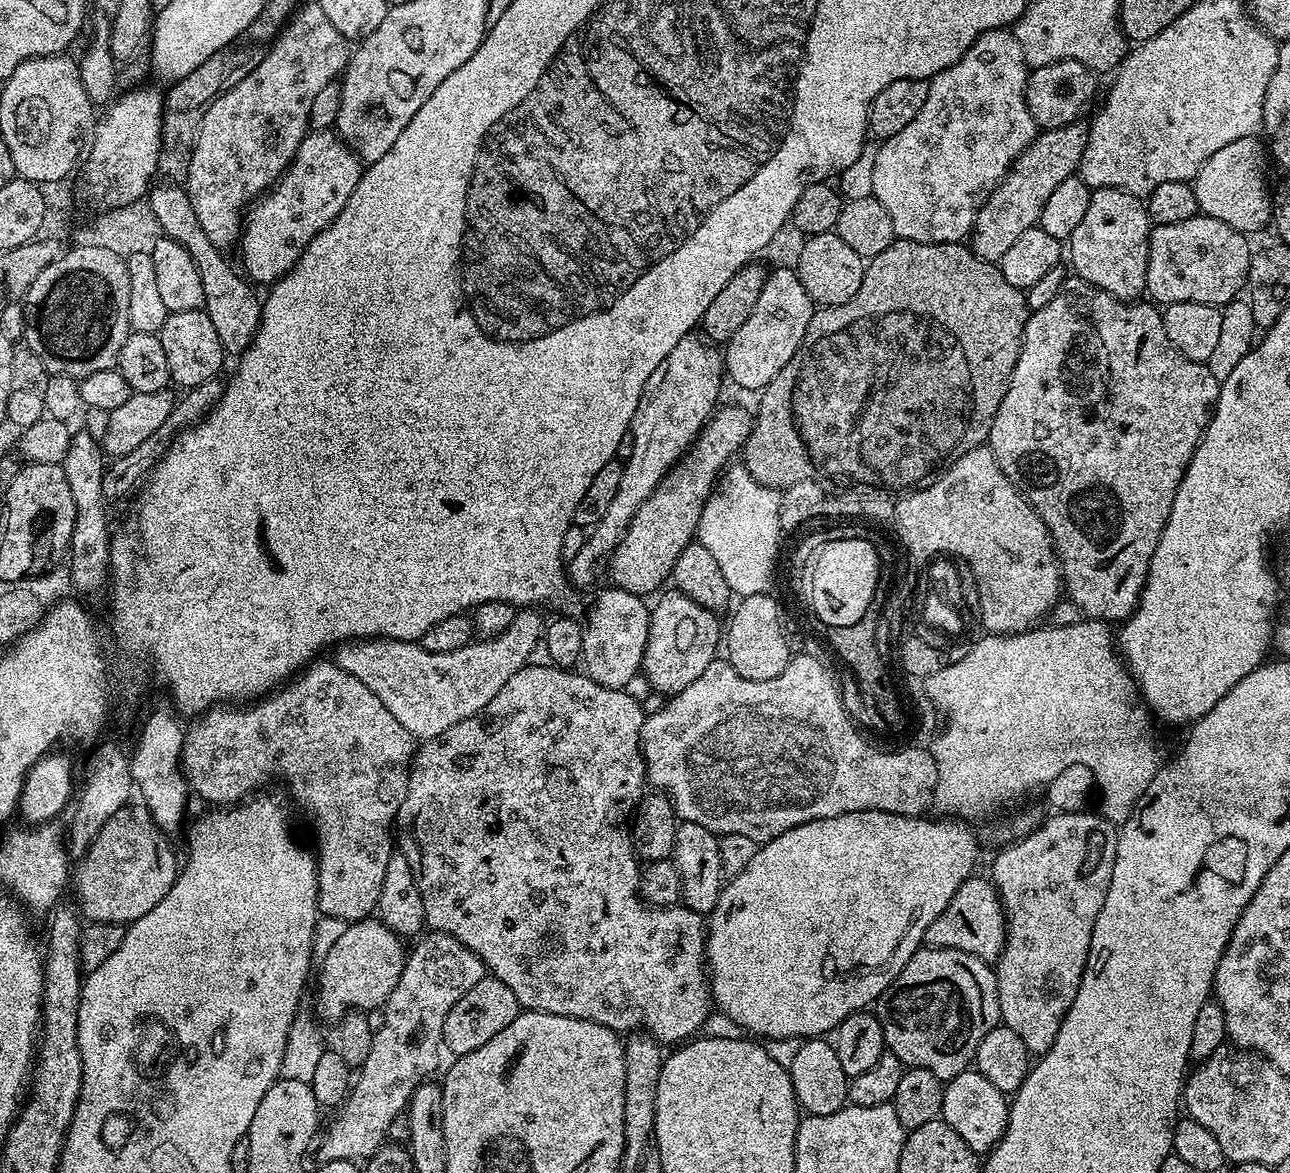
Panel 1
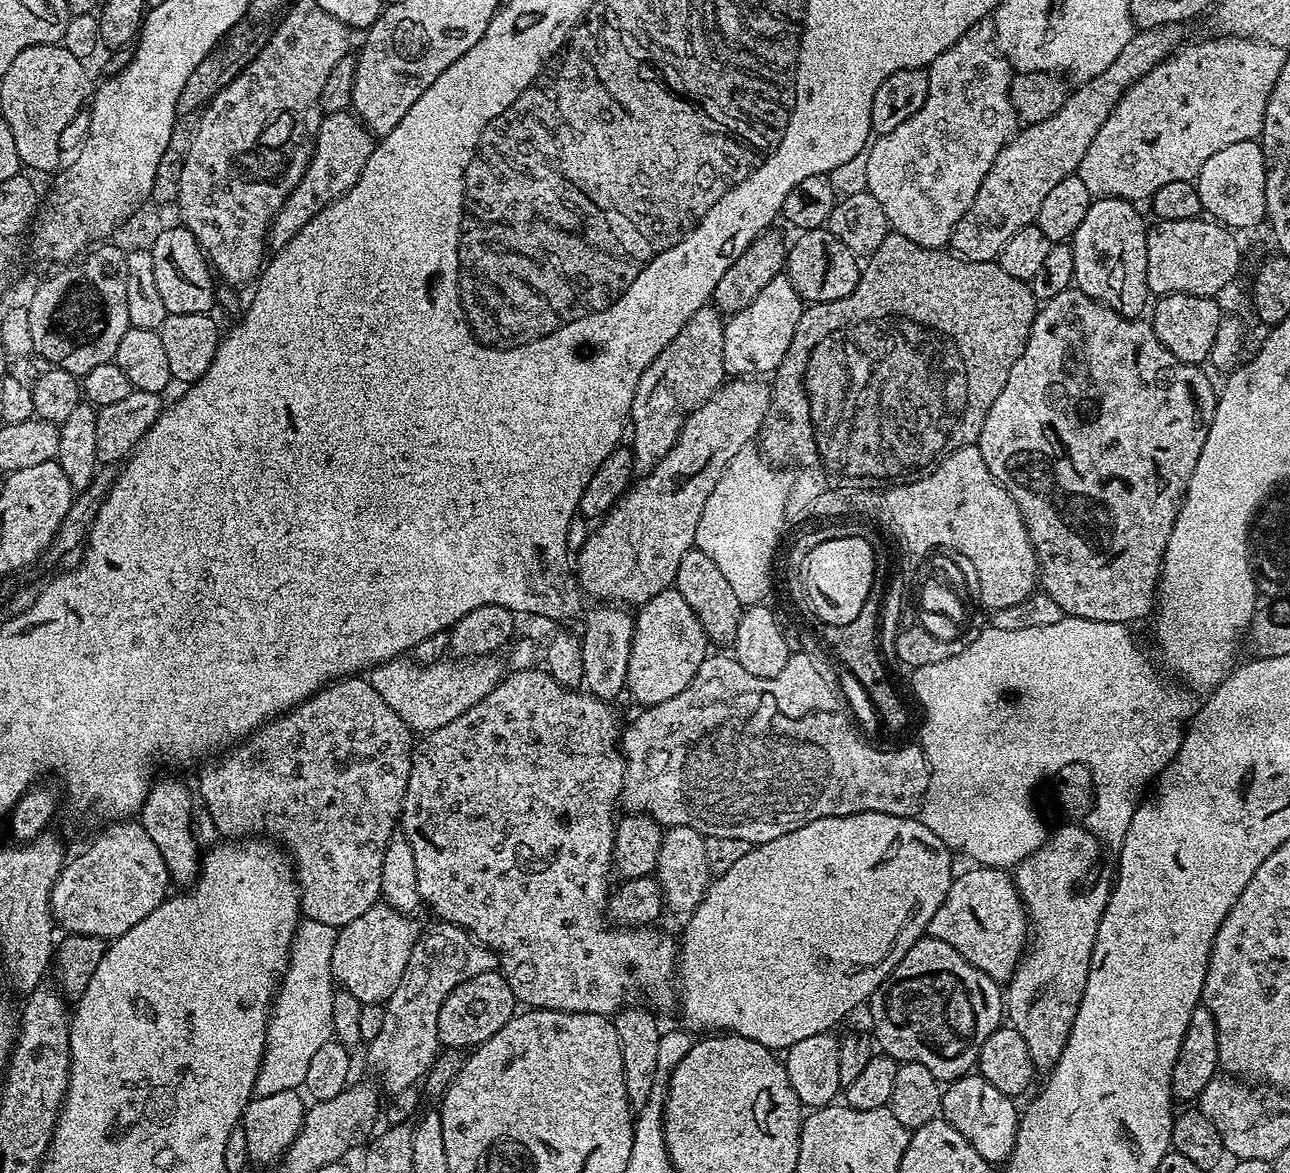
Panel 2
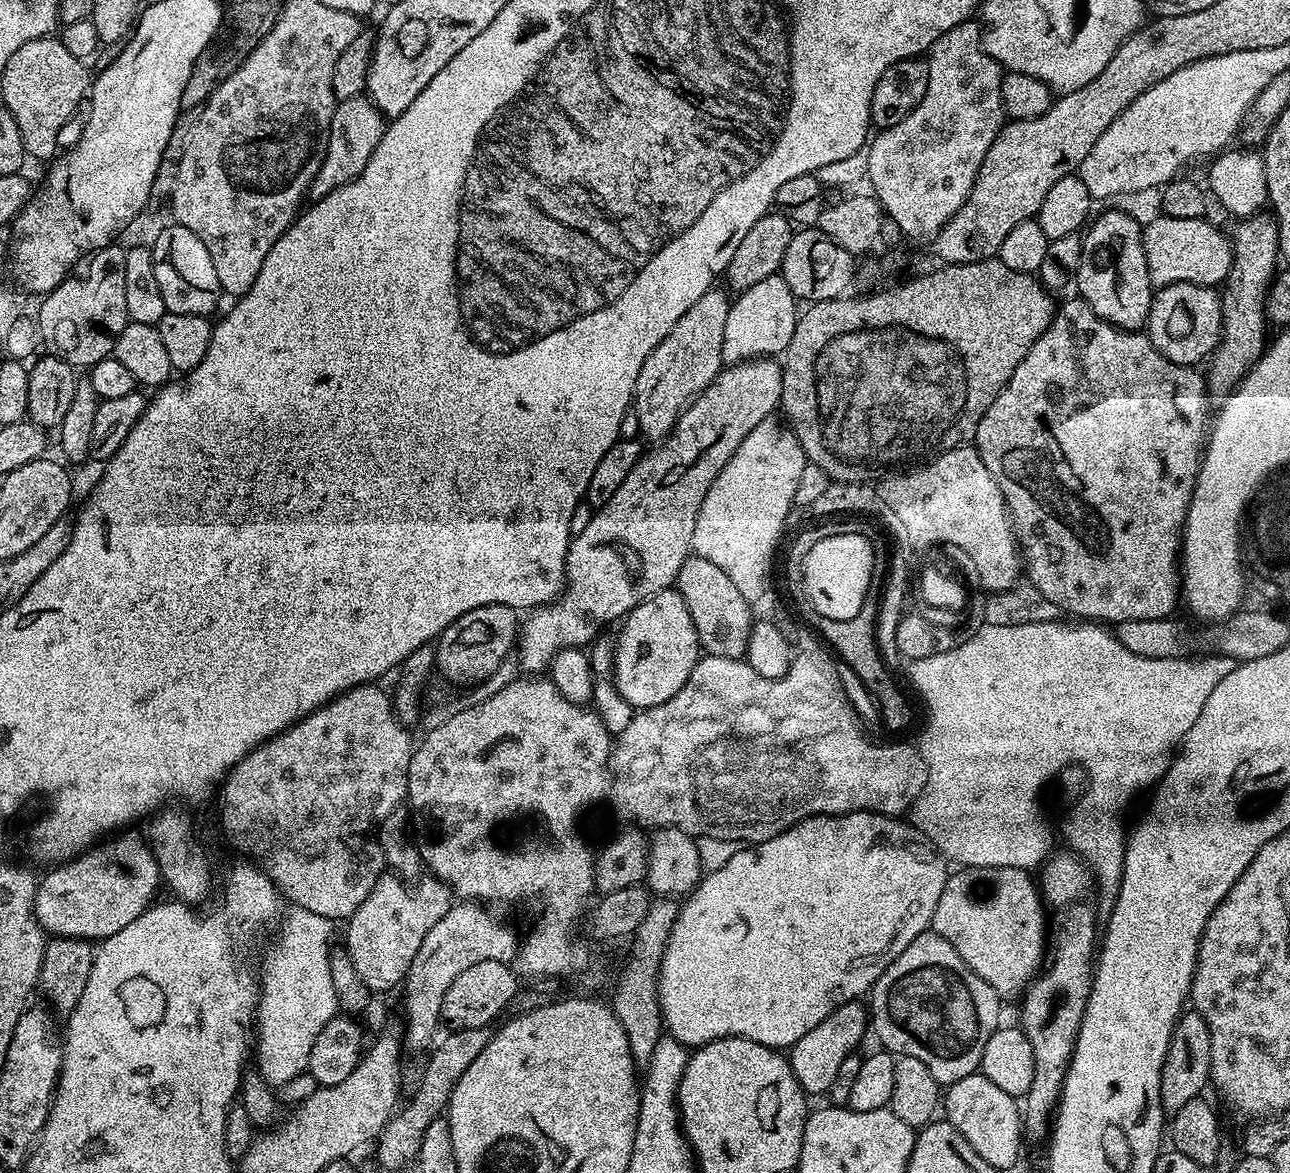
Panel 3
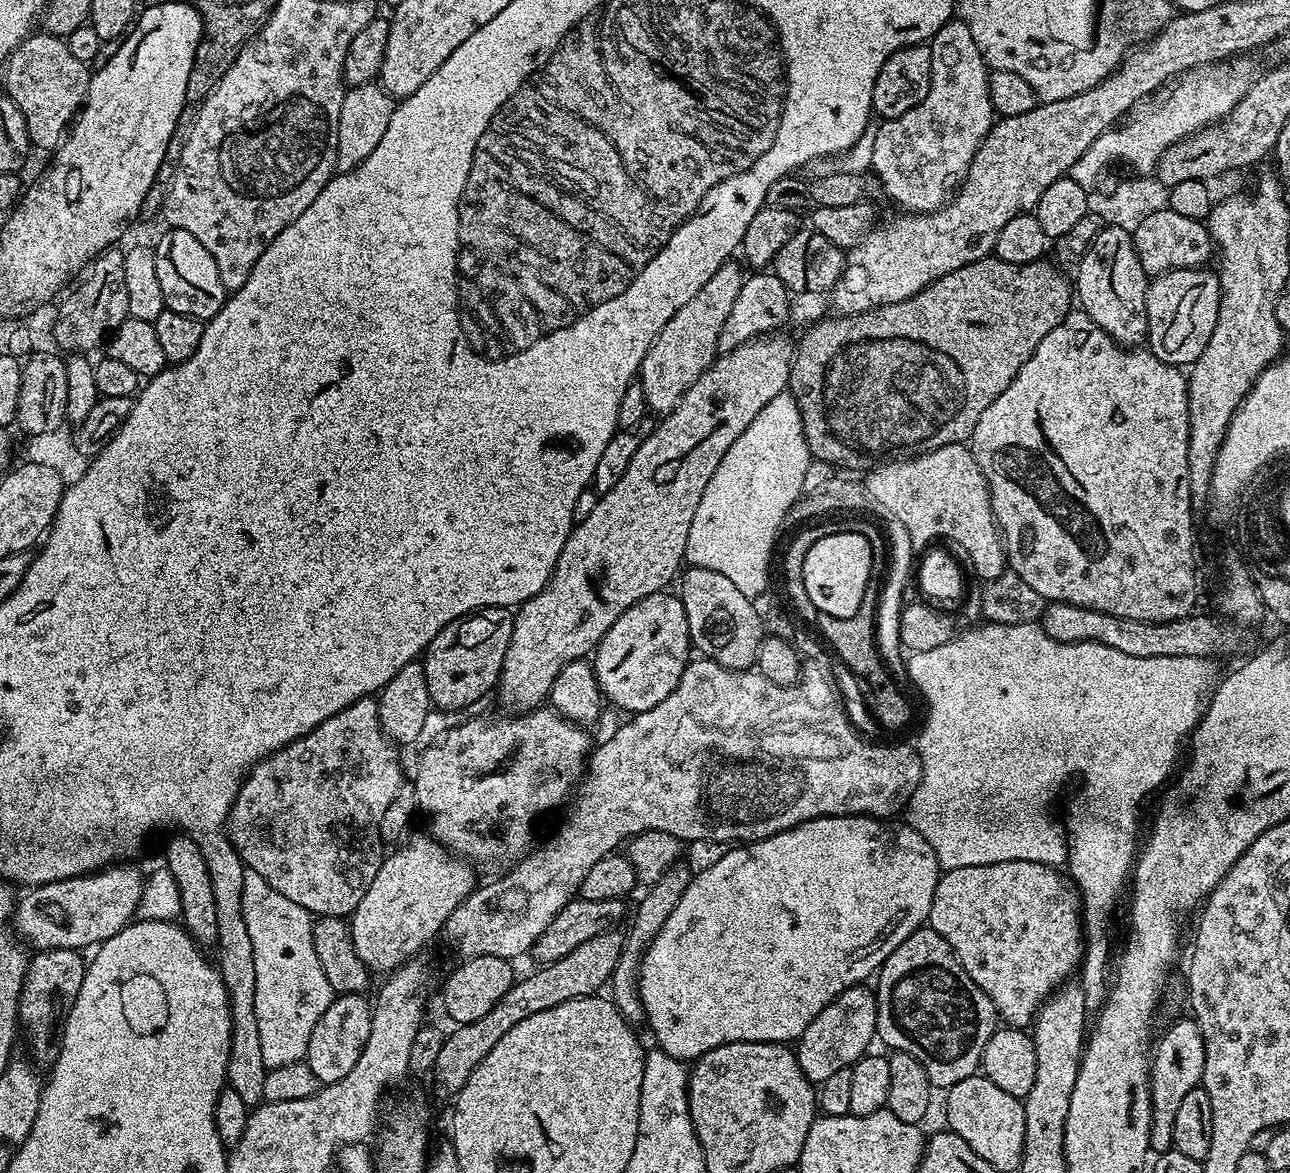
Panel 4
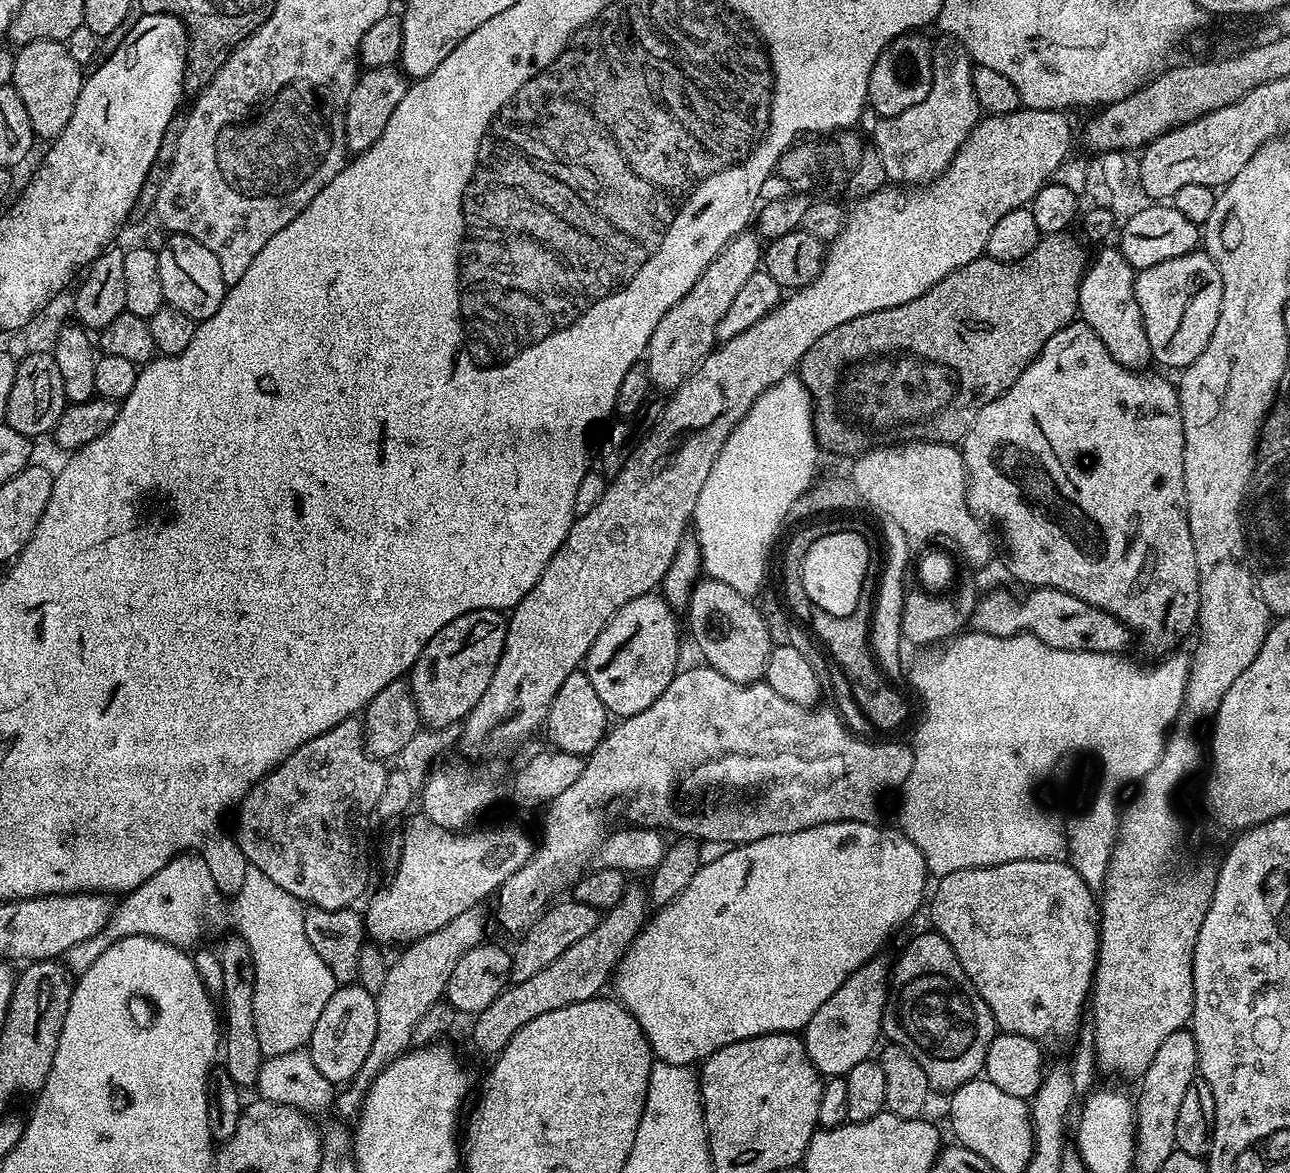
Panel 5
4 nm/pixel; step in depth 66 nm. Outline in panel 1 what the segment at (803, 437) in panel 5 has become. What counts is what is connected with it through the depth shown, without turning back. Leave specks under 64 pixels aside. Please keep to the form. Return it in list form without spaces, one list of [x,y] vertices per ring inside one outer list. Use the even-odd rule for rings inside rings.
[[[732,466],[721,475],[712,495],[704,503],[696,527],[696,540],[718,561],[733,593],[743,598],[759,594],[760,589],[768,584],[776,532],[780,527],[772,488],[756,481],[743,466]]]

